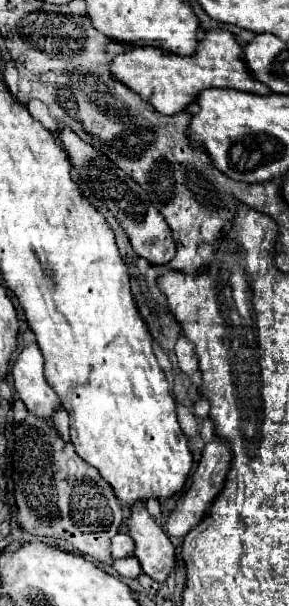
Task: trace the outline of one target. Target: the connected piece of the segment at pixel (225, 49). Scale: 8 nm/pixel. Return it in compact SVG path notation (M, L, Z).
M224 29L206 31L200 37L198 49L190 57L180 57L172 53L164 53L156 47L132 47L126 53L120 53L110 63L112 79L124 83L128 89L136 91L162 115L176 115L192 105L194 97L202 89L210 87L230 87L238 91L248 91L256 95L268 95L270 89L256 81L242 61L242 47L234 41L234 37Z

